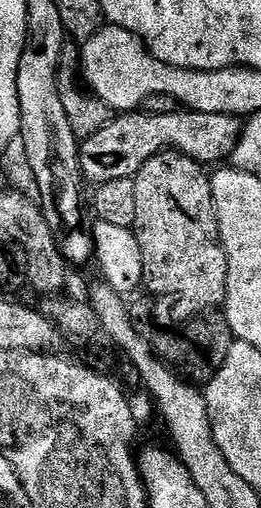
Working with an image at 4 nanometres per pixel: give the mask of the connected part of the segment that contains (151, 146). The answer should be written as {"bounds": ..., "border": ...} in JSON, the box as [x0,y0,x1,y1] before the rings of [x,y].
{"bounds":[79,109,241,186],"border":[[[181,109],[172,114],[154,115],[142,110],[135,110],[131,113],[121,113],[104,126],[103,130],[97,131],[92,136],[85,137],[79,145],[79,173],[81,177],[97,186],[104,182],[125,180],[132,178],[144,162],[156,153],[165,151],[180,151],[185,156],[192,158],[201,164],[209,164],[216,160],[227,159],[234,151],[234,145],[238,141],[241,132],[241,119],[237,116],[224,114],[200,114],[198,111]]]}

